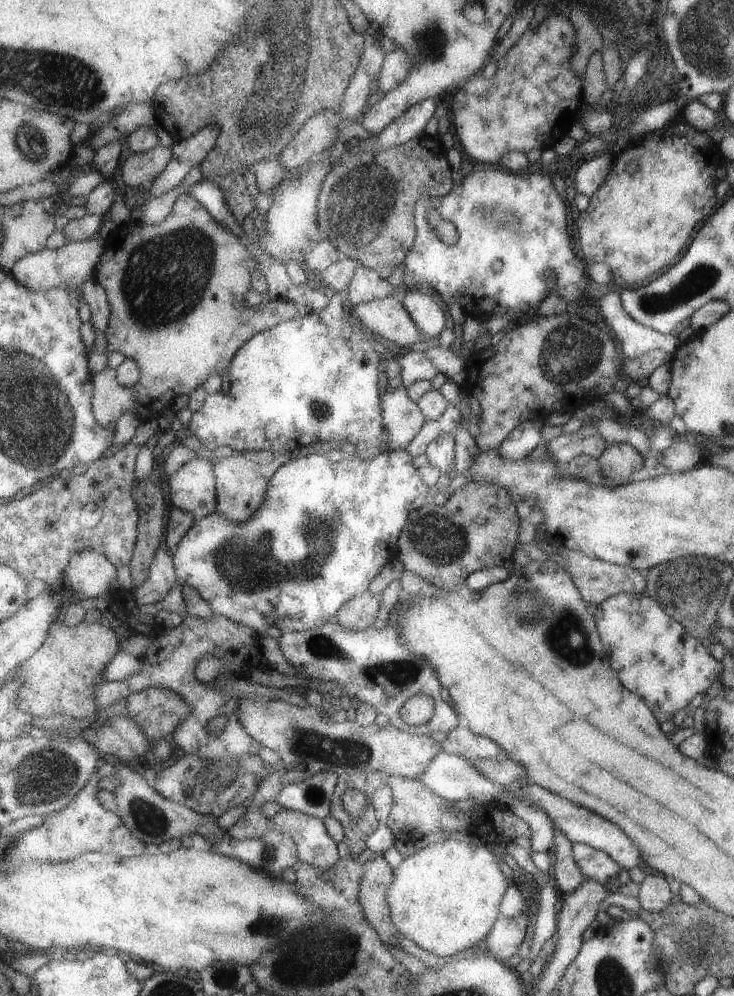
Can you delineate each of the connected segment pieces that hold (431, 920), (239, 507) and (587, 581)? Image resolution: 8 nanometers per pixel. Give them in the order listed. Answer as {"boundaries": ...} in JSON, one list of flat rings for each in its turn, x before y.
{"boundaries":[[[449,838,416,850,394,868,386,899,402,937,433,954,449,956,476,946,492,931,510,885,487,846]],[[308,444,307,447,299,447,293,452,273,452,273,451,245,451,232,452,230,456,219,459,215,464,216,487,218,503,216,511,220,512,224,519,243,523,255,511,260,510,260,506,267,498,267,490,272,476,286,462,297,457,306,457,317,452,315,444]],[[562,545,558,548,557,554,568,562,567,566,563,568,573,574,572,577,577,588,581,588,580,593,588,603,592,602,600,605,604,600,607,600,610,596,619,594,619,592,643,593,646,589,647,582,645,580,647,578,645,578,645,574,641,574,641,572,637,572,637,570,633,570,629,566,619,566,606,560,588,557,582,552,565,550,565,547]]]}

